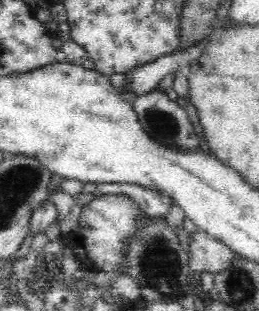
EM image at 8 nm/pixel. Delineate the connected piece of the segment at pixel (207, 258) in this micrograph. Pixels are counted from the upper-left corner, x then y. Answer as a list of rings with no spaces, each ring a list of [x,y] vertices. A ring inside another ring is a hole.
[[[204,231],[190,234],[190,244],[187,247],[190,271],[208,271],[212,275],[228,269],[234,263],[237,253],[230,246],[218,241]]]

